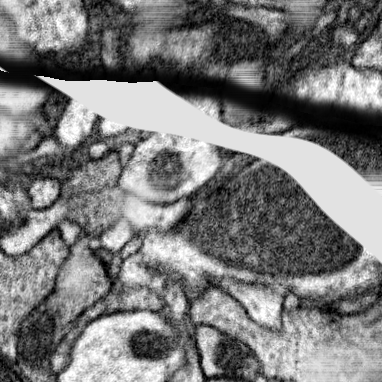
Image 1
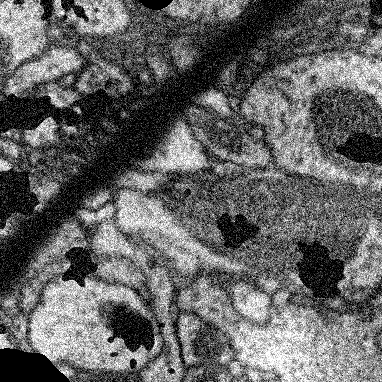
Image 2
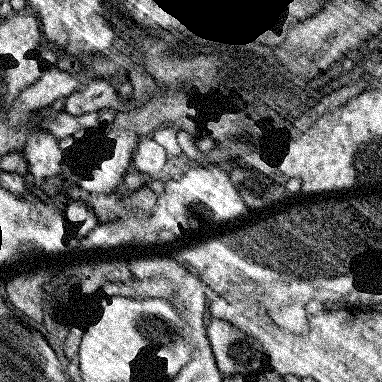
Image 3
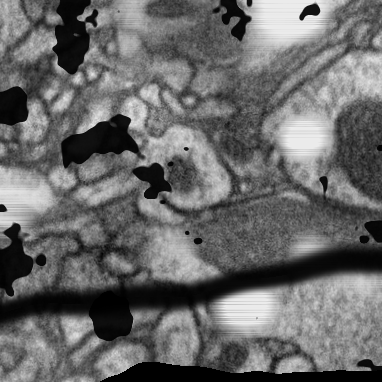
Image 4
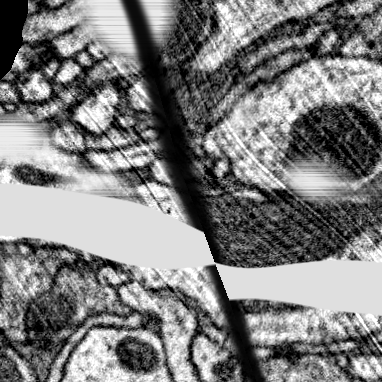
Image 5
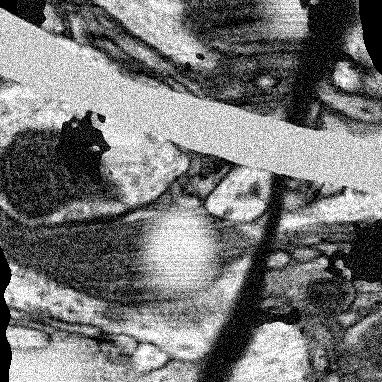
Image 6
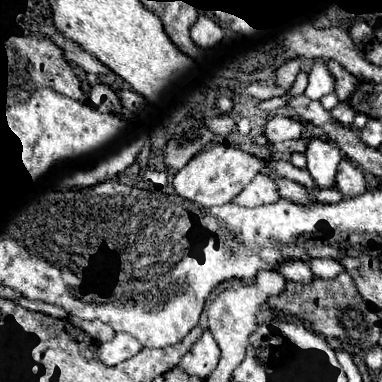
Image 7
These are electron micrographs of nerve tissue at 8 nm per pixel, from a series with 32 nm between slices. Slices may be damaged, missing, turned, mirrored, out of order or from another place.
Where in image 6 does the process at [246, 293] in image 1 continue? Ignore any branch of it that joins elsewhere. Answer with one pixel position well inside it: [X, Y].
[148, 357]

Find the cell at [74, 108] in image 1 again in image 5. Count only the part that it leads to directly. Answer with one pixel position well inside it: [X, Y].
[95, 115]

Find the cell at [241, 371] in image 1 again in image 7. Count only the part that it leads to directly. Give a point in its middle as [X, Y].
[202, 360]

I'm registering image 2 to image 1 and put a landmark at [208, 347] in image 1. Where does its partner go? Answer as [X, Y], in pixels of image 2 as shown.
[189, 337]

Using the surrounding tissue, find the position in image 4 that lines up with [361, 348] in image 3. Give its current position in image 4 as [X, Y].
[341, 311]

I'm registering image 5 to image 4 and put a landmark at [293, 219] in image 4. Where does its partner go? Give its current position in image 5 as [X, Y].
[247, 213]

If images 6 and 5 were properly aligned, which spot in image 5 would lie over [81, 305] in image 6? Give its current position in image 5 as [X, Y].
[310, 320]

